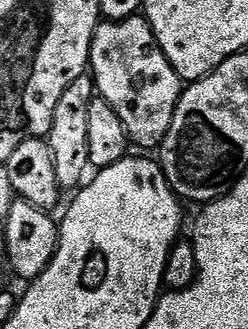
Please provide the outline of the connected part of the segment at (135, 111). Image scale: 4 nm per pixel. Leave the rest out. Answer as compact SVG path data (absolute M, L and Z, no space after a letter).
M143 16L123 18L121 22L101 21L96 28L96 35L92 41L92 60L90 73L96 81L96 89L103 101L109 102L122 120L129 139L141 146L141 151L152 152L164 141L166 132L170 132L170 124L174 120L176 106L180 102L182 93L182 79L176 75L176 69L162 52L154 32L150 28L148 19Z

